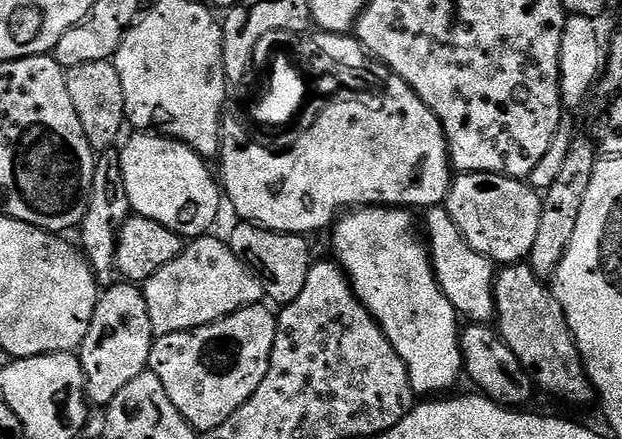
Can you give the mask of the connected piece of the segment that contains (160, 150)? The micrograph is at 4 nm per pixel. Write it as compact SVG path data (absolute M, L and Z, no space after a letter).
M133 133L129 140L124 140L120 148L123 165L123 185L127 189L127 197L133 215L142 215L151 221L159 221L159 225L167 225L176 235L192 241L214 229L213 222L223 207L223 191L218 180L209 172L210 164L192 151L185 143L170 139L160 133Z

